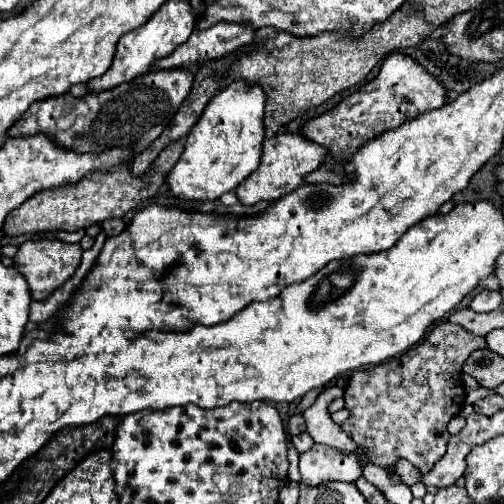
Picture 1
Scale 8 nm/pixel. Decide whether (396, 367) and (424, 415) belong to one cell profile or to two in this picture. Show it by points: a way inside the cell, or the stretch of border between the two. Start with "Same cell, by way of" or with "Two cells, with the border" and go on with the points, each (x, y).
Same cell, by way of (382, 373), (388, 409), (410, 419), (420, 425)

